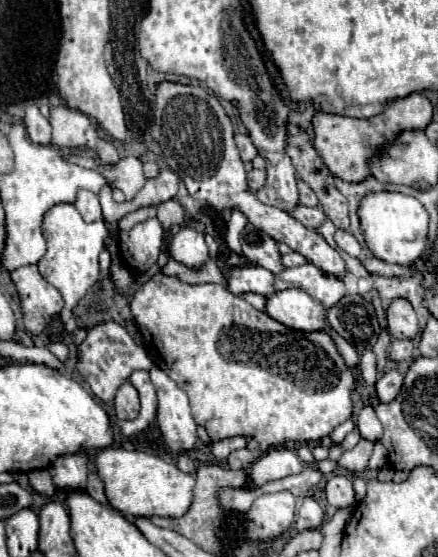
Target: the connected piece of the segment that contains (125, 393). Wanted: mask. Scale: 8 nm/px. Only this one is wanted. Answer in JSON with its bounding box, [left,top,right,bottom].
[115,382,139,420]

